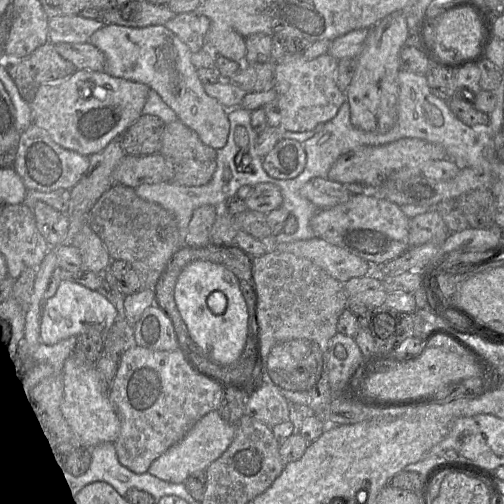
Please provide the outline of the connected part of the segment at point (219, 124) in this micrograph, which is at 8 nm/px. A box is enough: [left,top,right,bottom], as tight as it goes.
[88,25,230,150]

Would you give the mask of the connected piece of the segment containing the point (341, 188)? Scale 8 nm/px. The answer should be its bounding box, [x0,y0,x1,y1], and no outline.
[300,177,351,209]

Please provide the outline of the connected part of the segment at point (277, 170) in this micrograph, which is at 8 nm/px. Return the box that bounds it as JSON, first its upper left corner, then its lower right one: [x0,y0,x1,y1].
[262,139,305,180]

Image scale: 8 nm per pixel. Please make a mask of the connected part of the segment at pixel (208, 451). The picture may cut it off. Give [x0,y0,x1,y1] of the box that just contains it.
[147,411,236,483]

